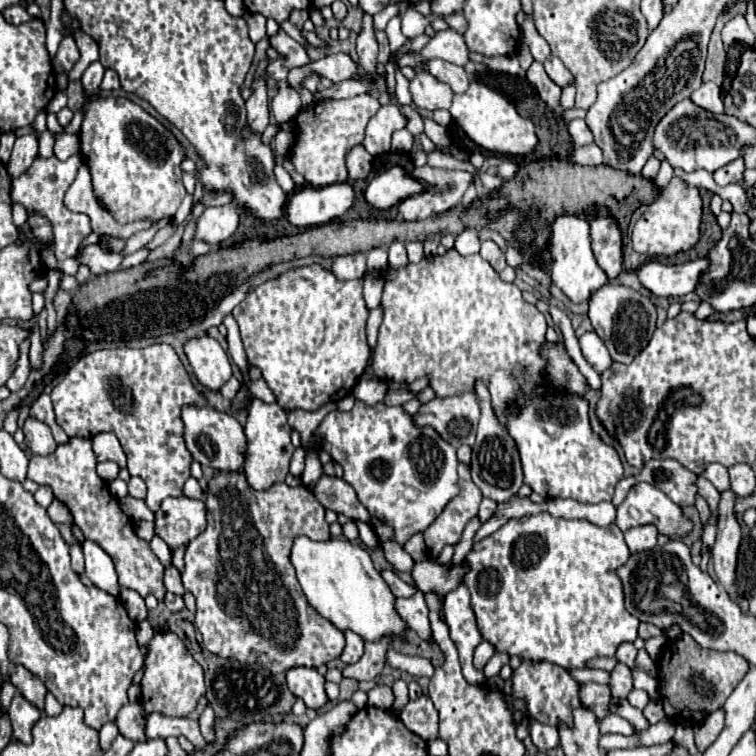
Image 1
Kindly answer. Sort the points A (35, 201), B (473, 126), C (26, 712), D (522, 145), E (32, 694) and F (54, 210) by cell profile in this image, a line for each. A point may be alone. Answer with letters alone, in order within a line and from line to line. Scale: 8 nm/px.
A F
B D
C
E

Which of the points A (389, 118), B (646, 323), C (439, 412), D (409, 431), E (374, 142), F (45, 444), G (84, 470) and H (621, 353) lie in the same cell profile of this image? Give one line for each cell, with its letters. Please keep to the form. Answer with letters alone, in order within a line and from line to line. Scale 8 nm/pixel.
A E
B H
C
D
F
G

